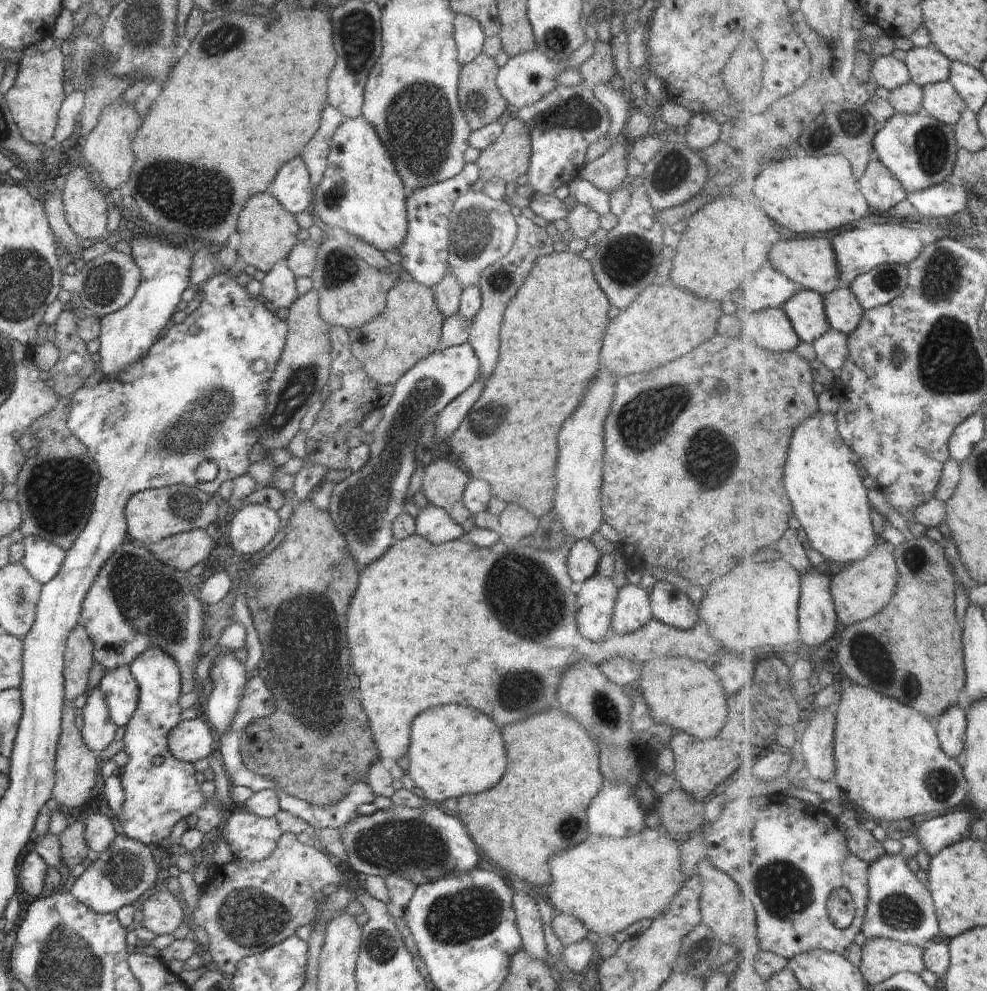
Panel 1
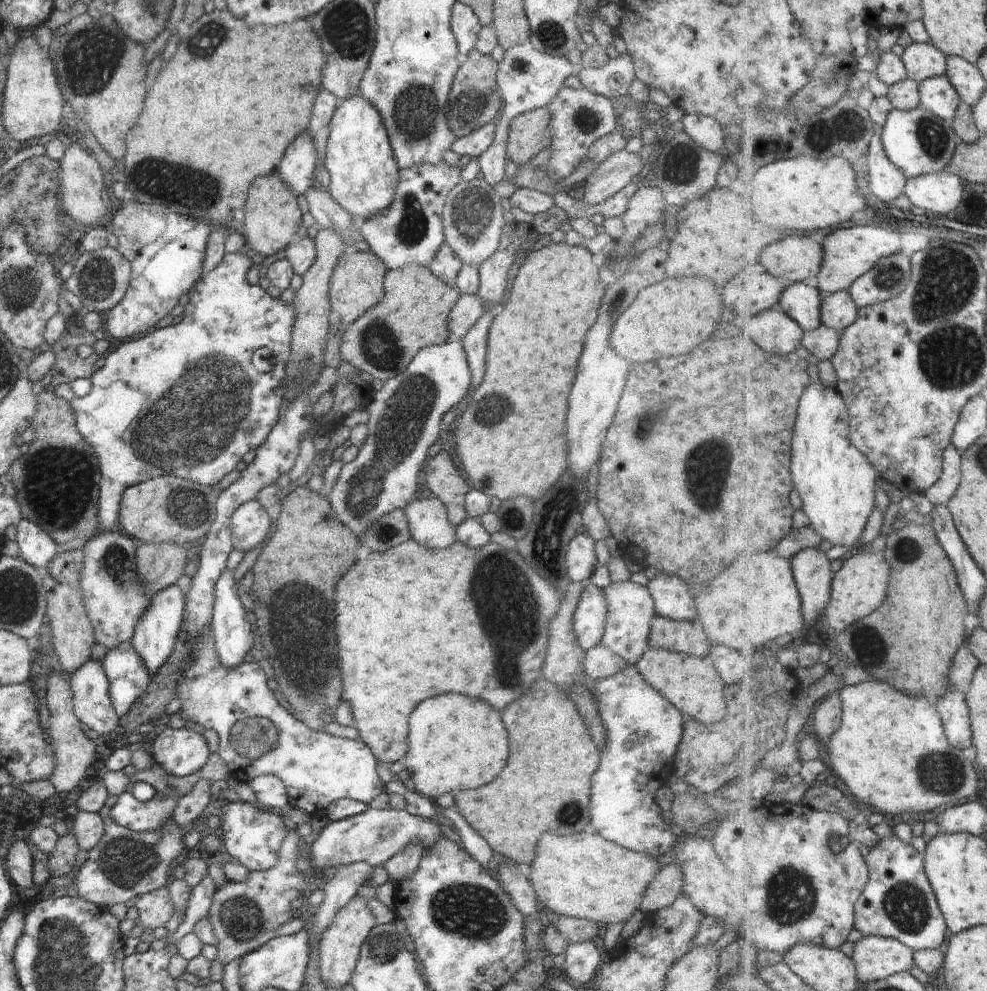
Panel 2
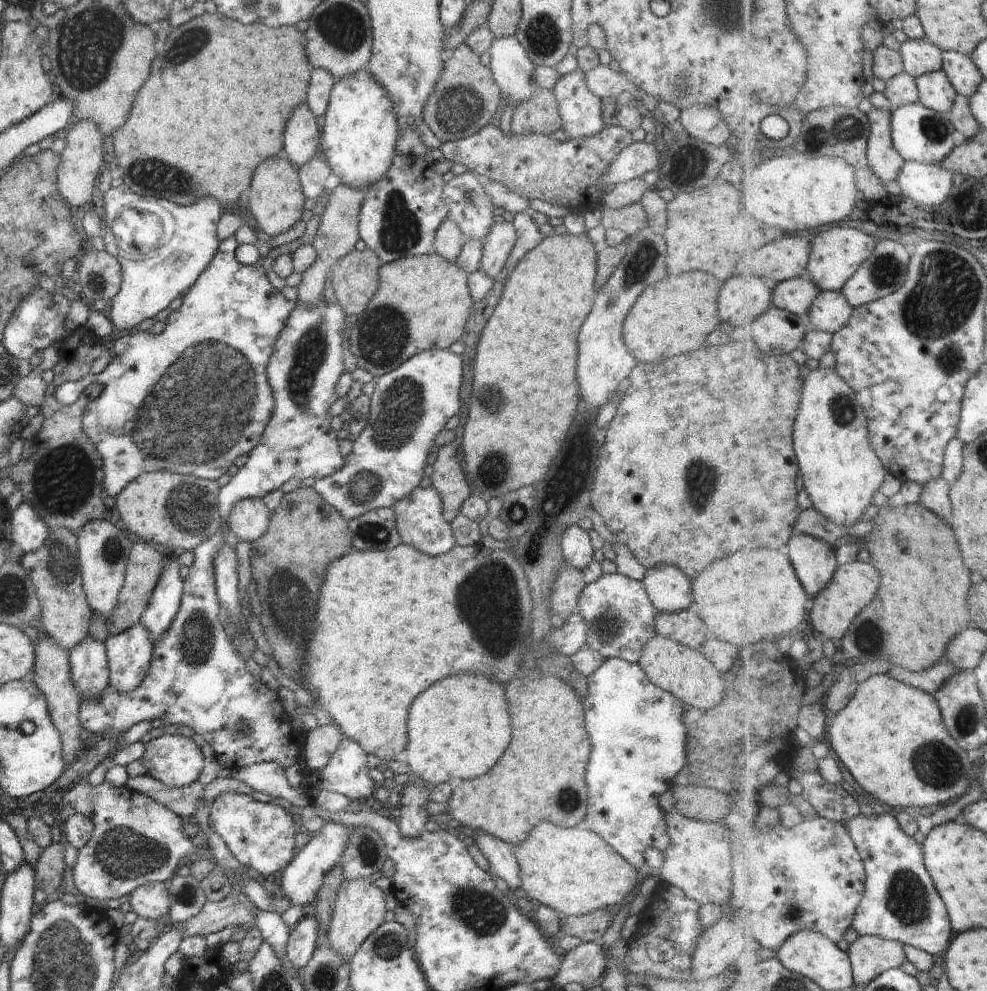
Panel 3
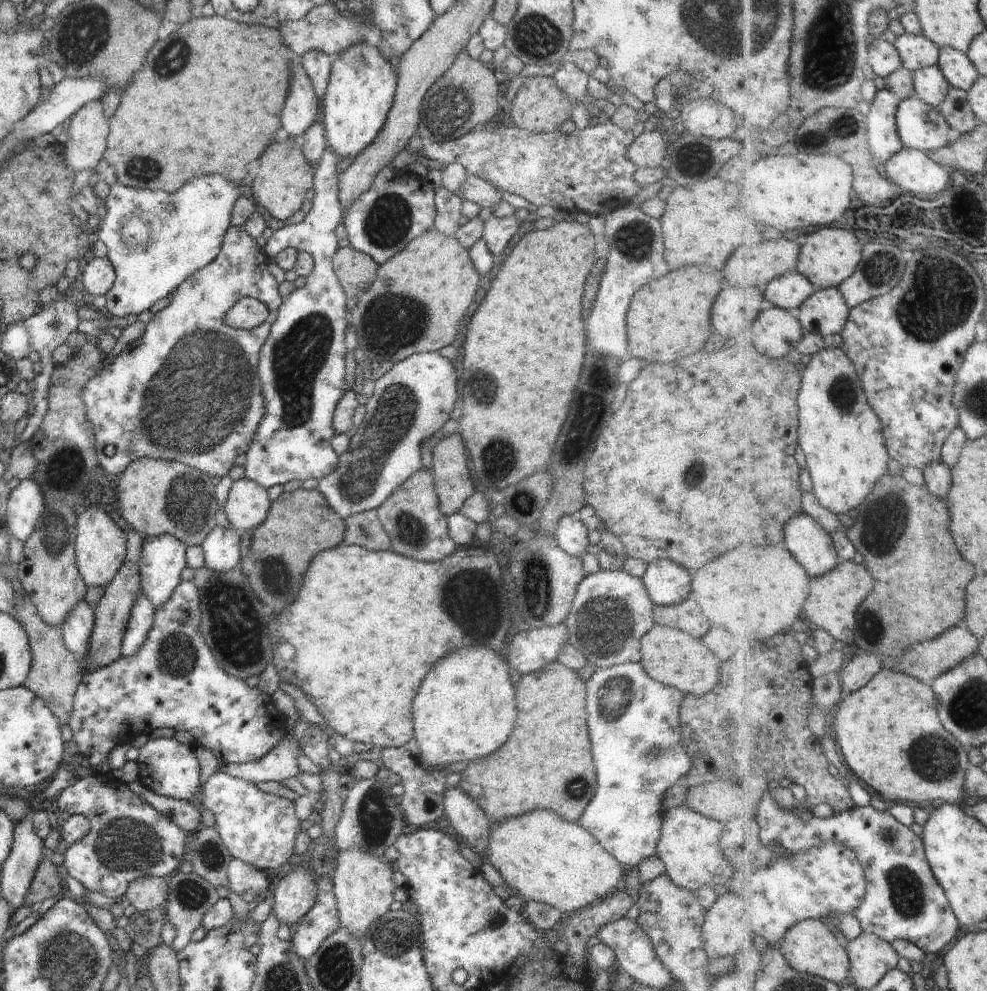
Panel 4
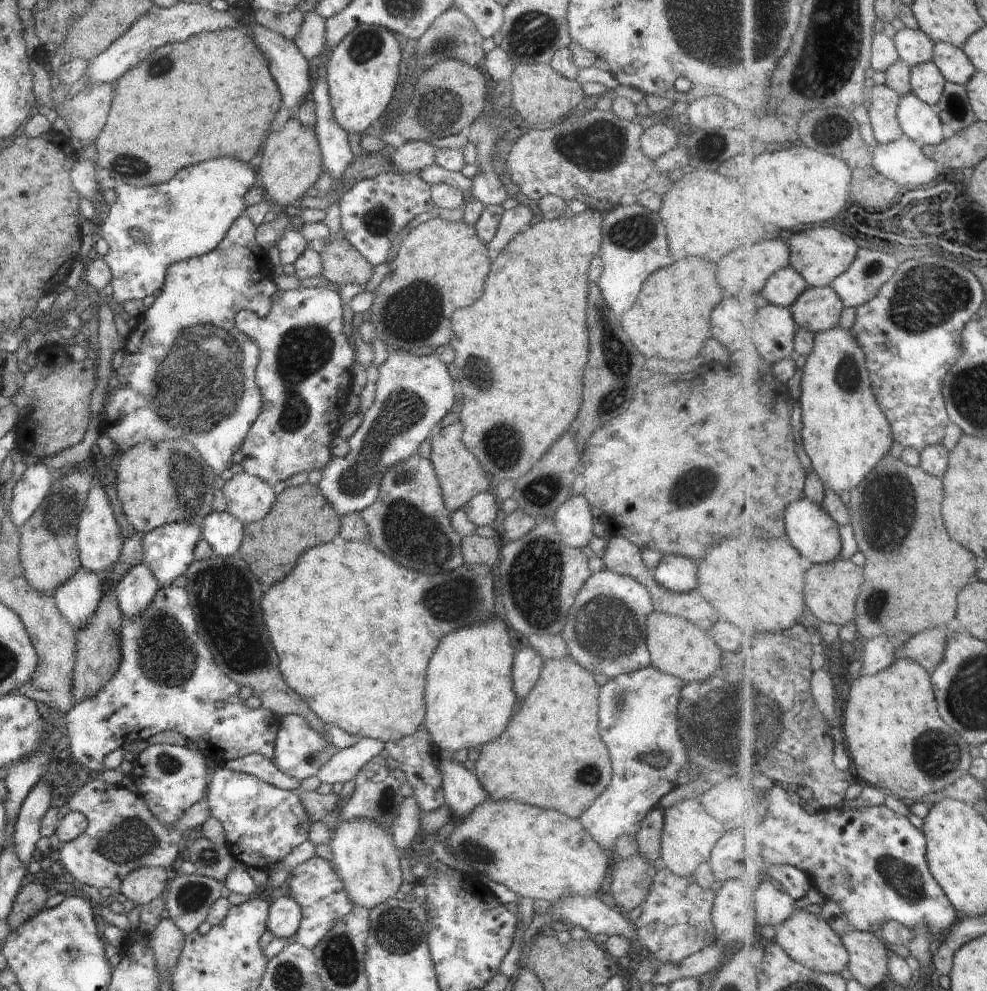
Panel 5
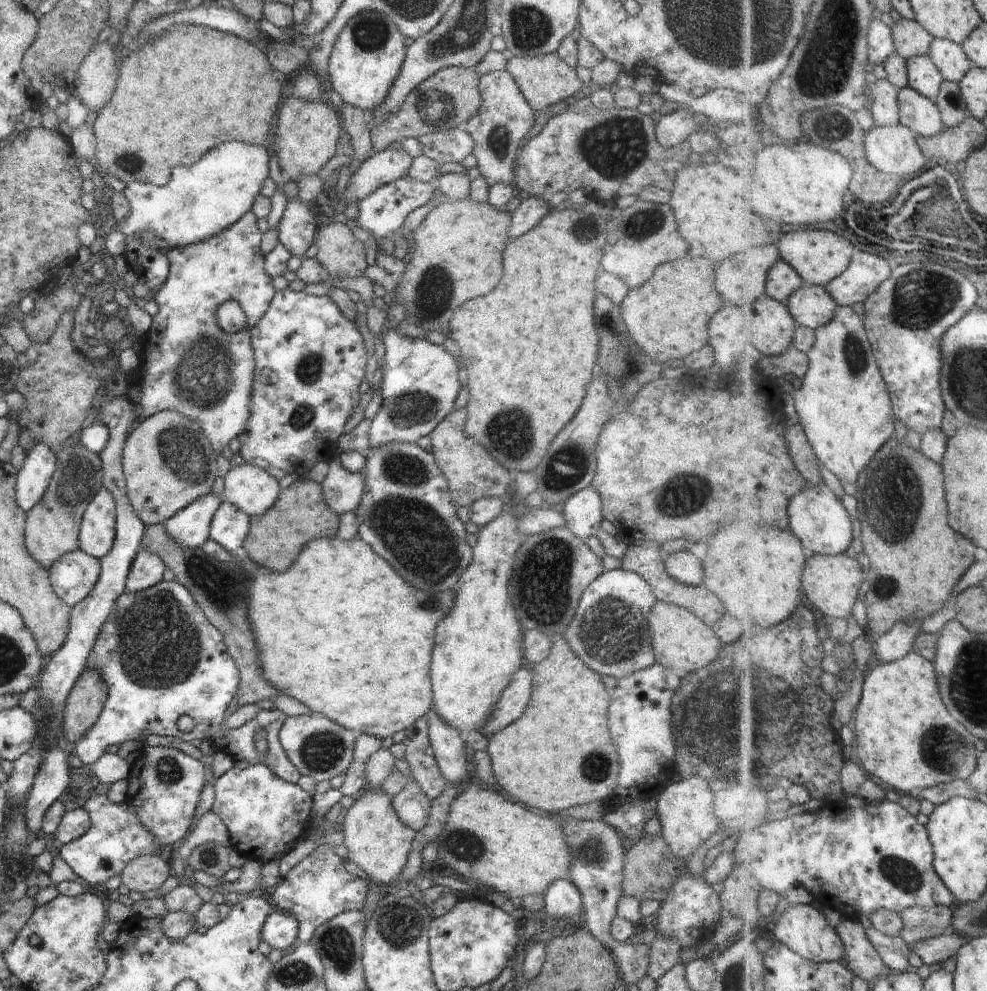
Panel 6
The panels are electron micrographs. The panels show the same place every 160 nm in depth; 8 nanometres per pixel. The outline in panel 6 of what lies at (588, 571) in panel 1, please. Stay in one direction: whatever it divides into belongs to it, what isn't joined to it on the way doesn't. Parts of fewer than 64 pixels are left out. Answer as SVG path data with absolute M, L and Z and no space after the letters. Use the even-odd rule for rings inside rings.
M592 486L568 497L562 504L563 517L567 529L579 539L585 541L601 530L603 502Z

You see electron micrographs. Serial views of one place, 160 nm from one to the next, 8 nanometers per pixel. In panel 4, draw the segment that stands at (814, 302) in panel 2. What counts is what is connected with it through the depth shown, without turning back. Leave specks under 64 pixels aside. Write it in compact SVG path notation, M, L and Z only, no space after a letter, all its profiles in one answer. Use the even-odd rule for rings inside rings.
M799 270L783 274L775 278L767 288L768 305L790 308L800 308L818 287Z

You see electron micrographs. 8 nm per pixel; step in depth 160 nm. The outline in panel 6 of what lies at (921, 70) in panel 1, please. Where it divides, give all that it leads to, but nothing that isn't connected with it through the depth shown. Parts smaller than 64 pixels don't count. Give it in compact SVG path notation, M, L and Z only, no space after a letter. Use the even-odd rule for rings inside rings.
M902 18L893 26L896 52L910 60L914 57L931 54L935 36L917 19Z

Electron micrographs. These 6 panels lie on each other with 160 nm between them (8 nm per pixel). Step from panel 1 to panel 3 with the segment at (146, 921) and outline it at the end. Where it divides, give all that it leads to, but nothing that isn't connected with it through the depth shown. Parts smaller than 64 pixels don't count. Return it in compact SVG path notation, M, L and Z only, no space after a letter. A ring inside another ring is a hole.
M168 882L139 886L130 893L129 903L138 917L154 919L157 922L169 911Z

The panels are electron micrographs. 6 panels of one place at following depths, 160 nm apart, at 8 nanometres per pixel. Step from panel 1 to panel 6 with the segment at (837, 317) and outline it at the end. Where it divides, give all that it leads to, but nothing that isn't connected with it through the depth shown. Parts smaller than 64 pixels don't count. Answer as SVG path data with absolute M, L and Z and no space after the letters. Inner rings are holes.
M808 285L797 290L787 303L799 324L814 330L835 320L839 304L825 286Z

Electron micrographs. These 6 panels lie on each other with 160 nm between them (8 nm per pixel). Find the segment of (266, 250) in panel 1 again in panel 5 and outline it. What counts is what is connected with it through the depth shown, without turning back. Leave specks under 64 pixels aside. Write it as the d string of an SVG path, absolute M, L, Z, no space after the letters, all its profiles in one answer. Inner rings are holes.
M280 116L274 129L266 137L258 177L262 180L267 200L286 208L288 204L298 203L302 194L307 194L308 188L316 184L323 171L317 132L315 127L303 124L296 116Z

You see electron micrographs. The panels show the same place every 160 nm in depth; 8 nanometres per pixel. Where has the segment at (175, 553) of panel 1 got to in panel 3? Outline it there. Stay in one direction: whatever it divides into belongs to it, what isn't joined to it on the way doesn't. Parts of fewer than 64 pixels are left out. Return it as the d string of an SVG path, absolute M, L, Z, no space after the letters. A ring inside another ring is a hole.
M134 539L130 556L126 563L125 578L118 595L116 610L109 618L109 623L107 624L108 638L128 630L139 622L152 596L160 571L163 569L163 558L163 553L158 552L158 550L155 550L143 540Z

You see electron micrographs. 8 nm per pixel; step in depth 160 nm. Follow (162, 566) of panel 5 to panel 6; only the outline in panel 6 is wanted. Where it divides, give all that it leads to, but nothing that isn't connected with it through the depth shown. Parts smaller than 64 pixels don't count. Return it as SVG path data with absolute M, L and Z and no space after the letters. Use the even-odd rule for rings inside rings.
M210 491L171 516L163 525L169 537L181 547L201 547L209 539L211 522L220 504L221 498Z

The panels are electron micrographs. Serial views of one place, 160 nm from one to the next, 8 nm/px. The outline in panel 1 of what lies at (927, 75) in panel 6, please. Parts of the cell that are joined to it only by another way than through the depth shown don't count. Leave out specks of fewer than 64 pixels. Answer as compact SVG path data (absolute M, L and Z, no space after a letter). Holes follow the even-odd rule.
M951 81L928 85L925 90L925 111L949 125L955 124L963 117L968 108L963 95Z

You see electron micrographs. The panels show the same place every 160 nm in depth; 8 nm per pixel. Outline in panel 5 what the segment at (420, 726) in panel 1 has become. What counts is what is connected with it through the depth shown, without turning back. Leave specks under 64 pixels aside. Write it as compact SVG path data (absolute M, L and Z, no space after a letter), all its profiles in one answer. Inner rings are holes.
M488 618L474 626L454 630L452 634L446 634L440 640L440 646L434 650L426 672L426 716L423 722L439 753L452 754L462 748L483 745L502 734L511 719L517 701L512 682L516 639L515 632L512 630L510 634L500 618Z

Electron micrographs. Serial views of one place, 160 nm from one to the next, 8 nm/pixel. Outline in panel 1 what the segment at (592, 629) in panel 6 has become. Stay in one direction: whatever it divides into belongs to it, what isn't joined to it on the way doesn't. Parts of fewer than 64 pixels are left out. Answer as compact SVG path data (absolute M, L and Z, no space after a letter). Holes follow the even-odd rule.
M636 585L618 589L614 608L611 632L617 635L637 631L653 617L648 591Z

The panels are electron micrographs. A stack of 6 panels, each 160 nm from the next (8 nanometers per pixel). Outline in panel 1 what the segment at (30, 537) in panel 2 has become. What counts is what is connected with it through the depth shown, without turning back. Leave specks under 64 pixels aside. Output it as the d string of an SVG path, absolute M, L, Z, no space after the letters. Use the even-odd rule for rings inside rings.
M24 538L22 544L24 558L21 564L24 570L40 585L50 582L60 572L67 552L42 538Z

